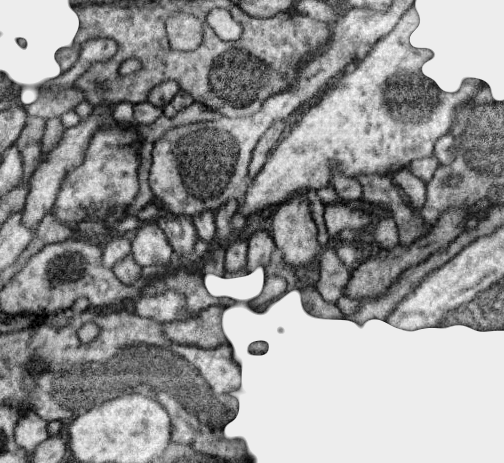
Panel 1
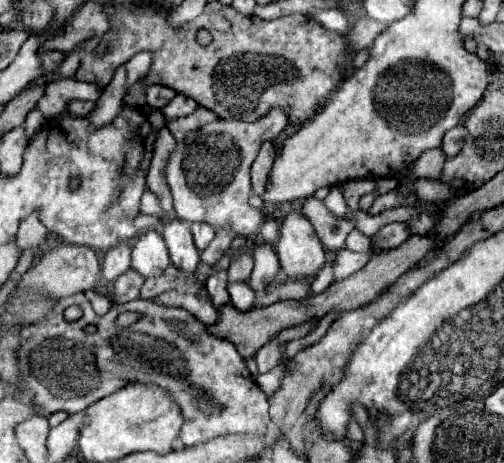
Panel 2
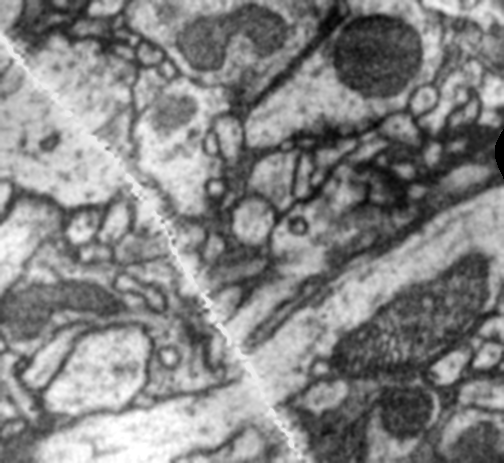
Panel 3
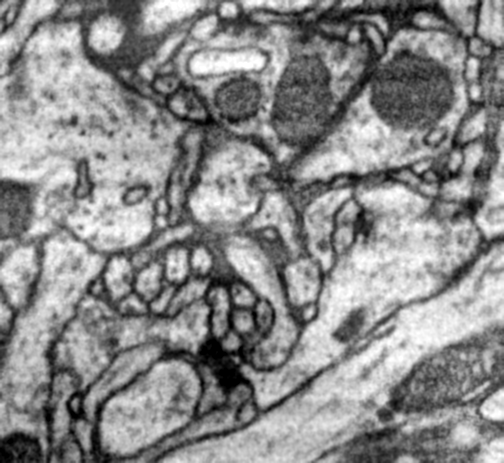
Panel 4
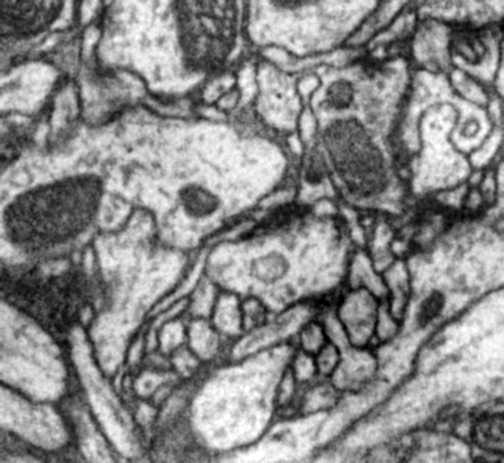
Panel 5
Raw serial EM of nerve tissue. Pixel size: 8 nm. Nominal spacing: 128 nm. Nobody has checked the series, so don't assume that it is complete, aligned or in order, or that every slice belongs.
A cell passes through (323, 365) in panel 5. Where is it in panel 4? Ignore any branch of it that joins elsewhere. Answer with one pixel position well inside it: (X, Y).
(264, 315)

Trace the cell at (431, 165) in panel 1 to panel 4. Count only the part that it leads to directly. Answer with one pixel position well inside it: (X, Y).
(454, 159)

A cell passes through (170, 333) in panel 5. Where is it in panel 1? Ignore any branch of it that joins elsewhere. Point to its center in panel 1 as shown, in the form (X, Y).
(118, 248)

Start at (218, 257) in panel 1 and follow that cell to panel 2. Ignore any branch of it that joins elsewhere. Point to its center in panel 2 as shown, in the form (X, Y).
(217, 284)

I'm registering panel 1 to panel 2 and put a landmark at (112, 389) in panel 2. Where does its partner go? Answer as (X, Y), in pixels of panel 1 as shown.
(112, 389)

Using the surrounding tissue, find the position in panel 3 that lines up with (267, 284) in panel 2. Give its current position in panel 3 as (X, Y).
(219, 237)

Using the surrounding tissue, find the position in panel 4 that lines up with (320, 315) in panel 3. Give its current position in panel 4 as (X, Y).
(373, 356)

